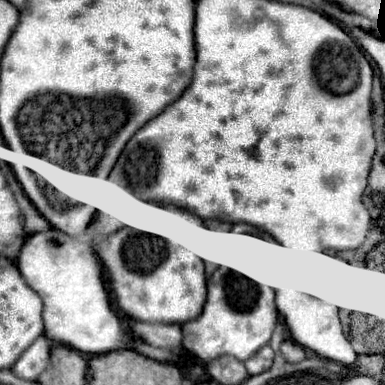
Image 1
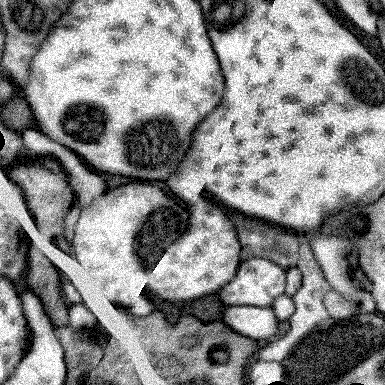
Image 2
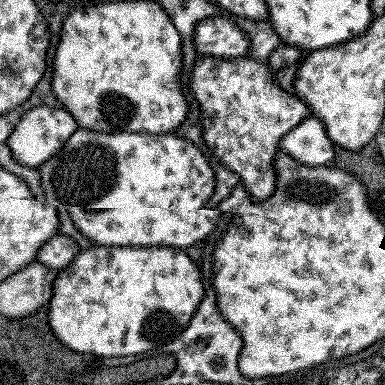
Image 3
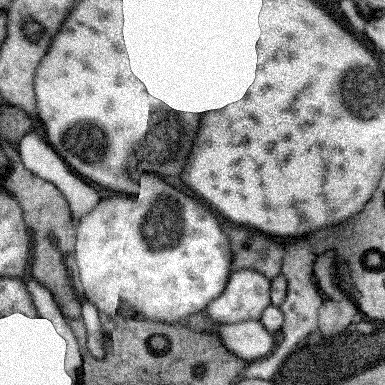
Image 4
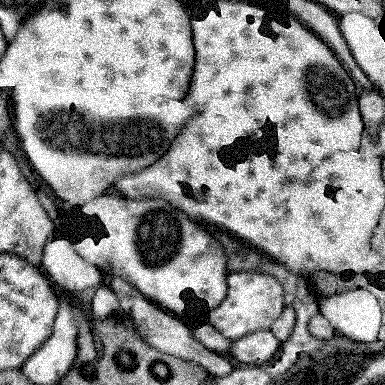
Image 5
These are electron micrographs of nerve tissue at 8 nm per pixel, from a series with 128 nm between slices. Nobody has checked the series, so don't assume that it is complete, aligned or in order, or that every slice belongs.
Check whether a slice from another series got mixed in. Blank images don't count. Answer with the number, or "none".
3

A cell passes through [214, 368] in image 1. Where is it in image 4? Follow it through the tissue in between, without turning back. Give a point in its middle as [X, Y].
[272, 319]

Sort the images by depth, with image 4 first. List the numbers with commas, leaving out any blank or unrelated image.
4, 2, 5, 1

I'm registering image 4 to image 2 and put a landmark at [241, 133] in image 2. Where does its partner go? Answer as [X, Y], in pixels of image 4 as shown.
[231, 140]

